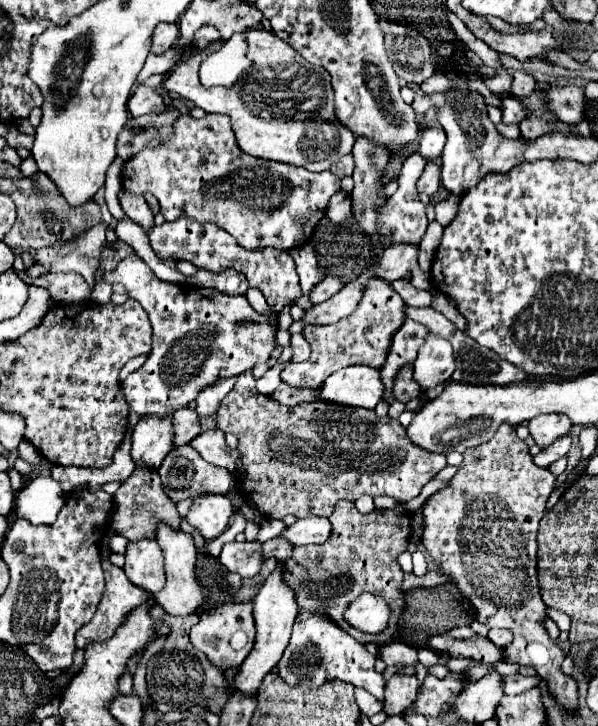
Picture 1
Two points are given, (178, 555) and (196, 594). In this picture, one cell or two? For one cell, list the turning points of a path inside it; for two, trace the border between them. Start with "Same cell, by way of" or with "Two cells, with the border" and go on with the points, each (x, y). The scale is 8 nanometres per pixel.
Same cell, by way of (185, 575)

